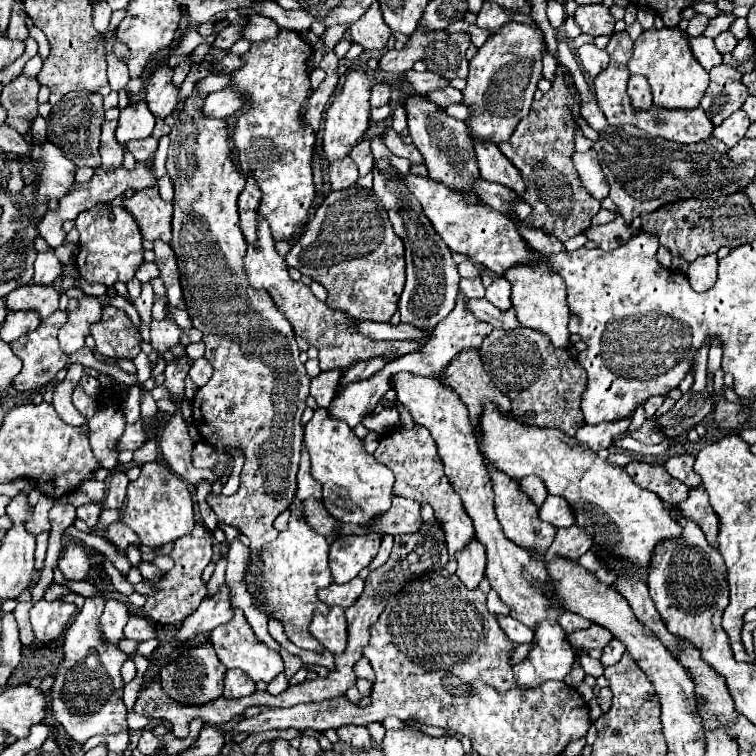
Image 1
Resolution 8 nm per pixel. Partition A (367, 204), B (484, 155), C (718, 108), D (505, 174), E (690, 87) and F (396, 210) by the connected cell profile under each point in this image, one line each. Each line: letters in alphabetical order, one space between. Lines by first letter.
A
B D
C
E
F

